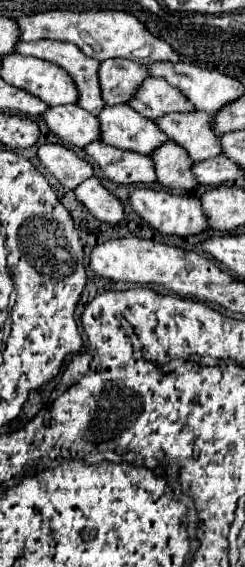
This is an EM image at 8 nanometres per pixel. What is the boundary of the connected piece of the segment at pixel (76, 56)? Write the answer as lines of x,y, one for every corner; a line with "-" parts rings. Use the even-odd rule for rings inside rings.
52,39
34,41
34,43
18,43
16,51
20,55
30,55
30,57
38,57
44,61
52,61
54,65
60,65
78,87
76,105
80,105
92,115
100,113
100,109
104,107
104,101
100,97
100,85
98,85
100,61
86,57
72,43
56,43

